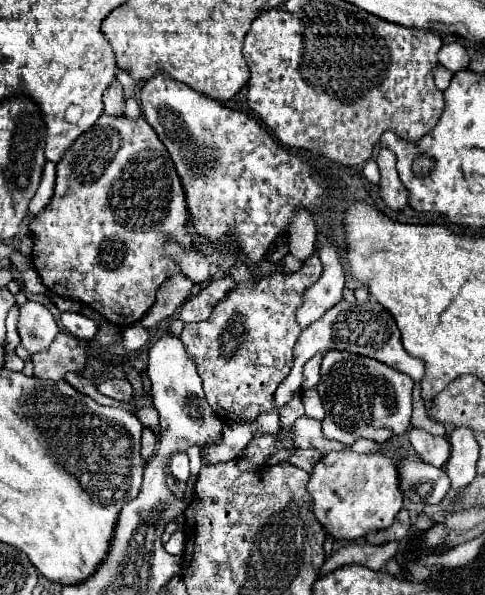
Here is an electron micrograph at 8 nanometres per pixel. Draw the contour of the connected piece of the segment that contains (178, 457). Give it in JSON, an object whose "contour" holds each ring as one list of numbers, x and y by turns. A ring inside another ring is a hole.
{"contour":[[183,451,173,453,173,455,169,457,167,469,169,469,169,473,171,473,177,481,187,481,187,477,189,477,189,459,187,459,187,453,183,453]]}

